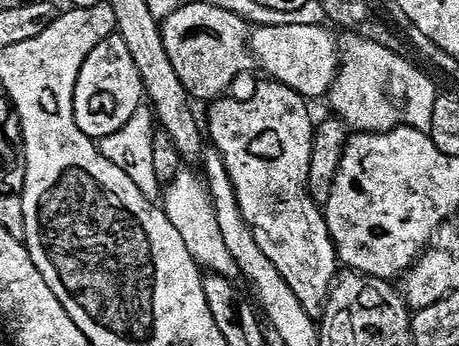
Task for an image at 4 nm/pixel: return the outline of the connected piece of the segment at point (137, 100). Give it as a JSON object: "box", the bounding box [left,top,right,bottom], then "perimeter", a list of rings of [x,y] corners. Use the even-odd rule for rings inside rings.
{"box":[74,34,142,141],"perimeter":[[[118,34],[108,35],[90,53],[78,69],[78,81],[74,85],[74,121],[82,133],[94,141],[99,141],[114,129],[130,121],[130,113],[142,103],[142,88],[138,69],[134,69],[134,57],[126,50],[126,41]]]}

